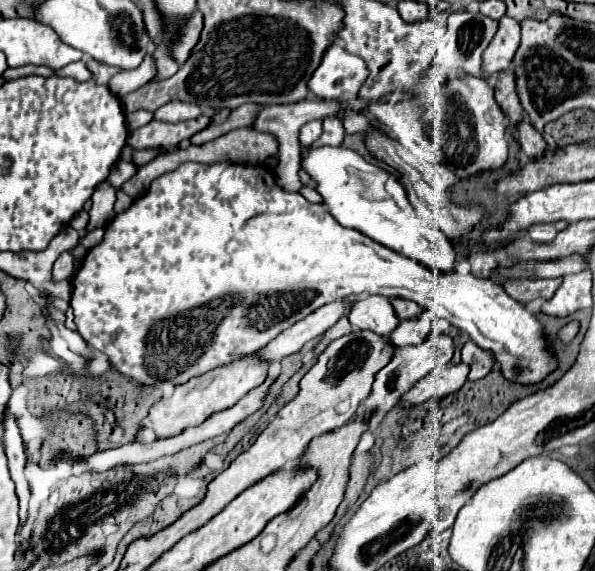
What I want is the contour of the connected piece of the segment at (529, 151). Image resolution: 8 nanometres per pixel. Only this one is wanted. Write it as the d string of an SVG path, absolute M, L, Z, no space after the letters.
M520 122L518 144L520 144L520 148L528 160L534 160L536 156L540 158L546 152L546 140L530 122Z

